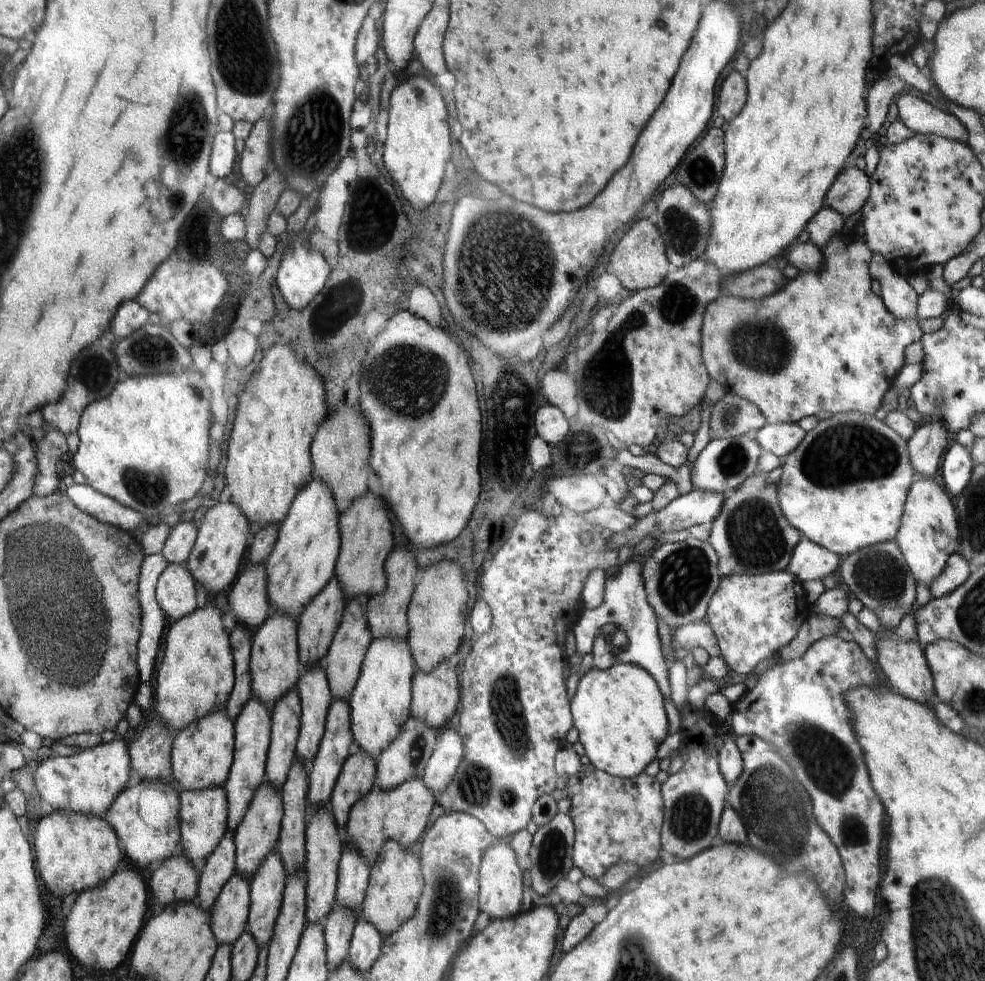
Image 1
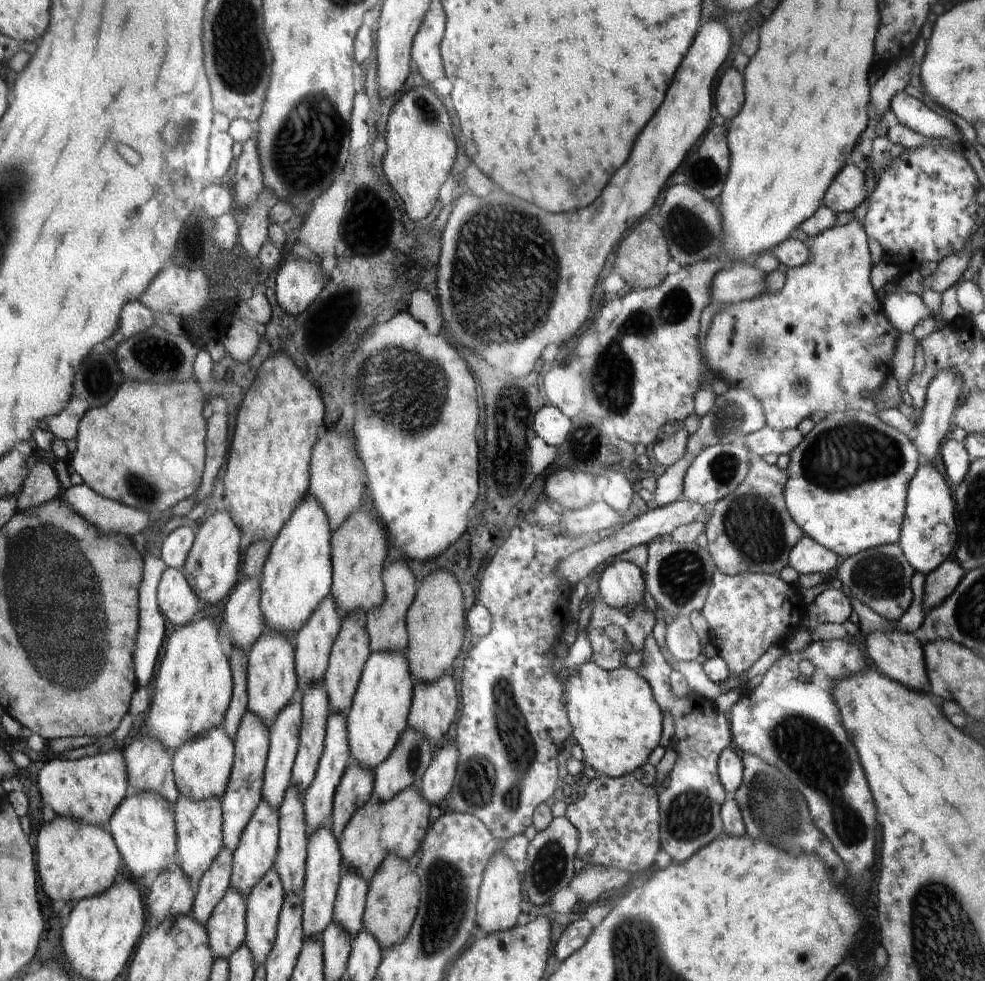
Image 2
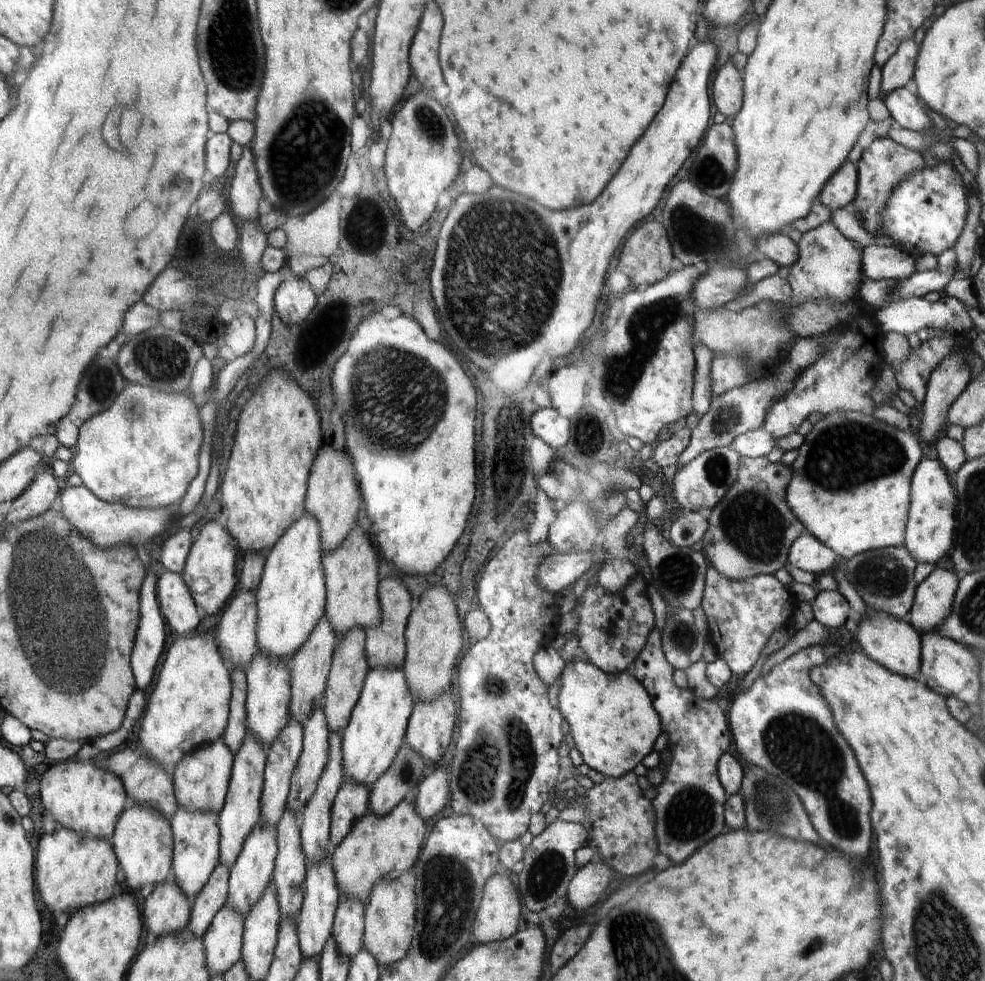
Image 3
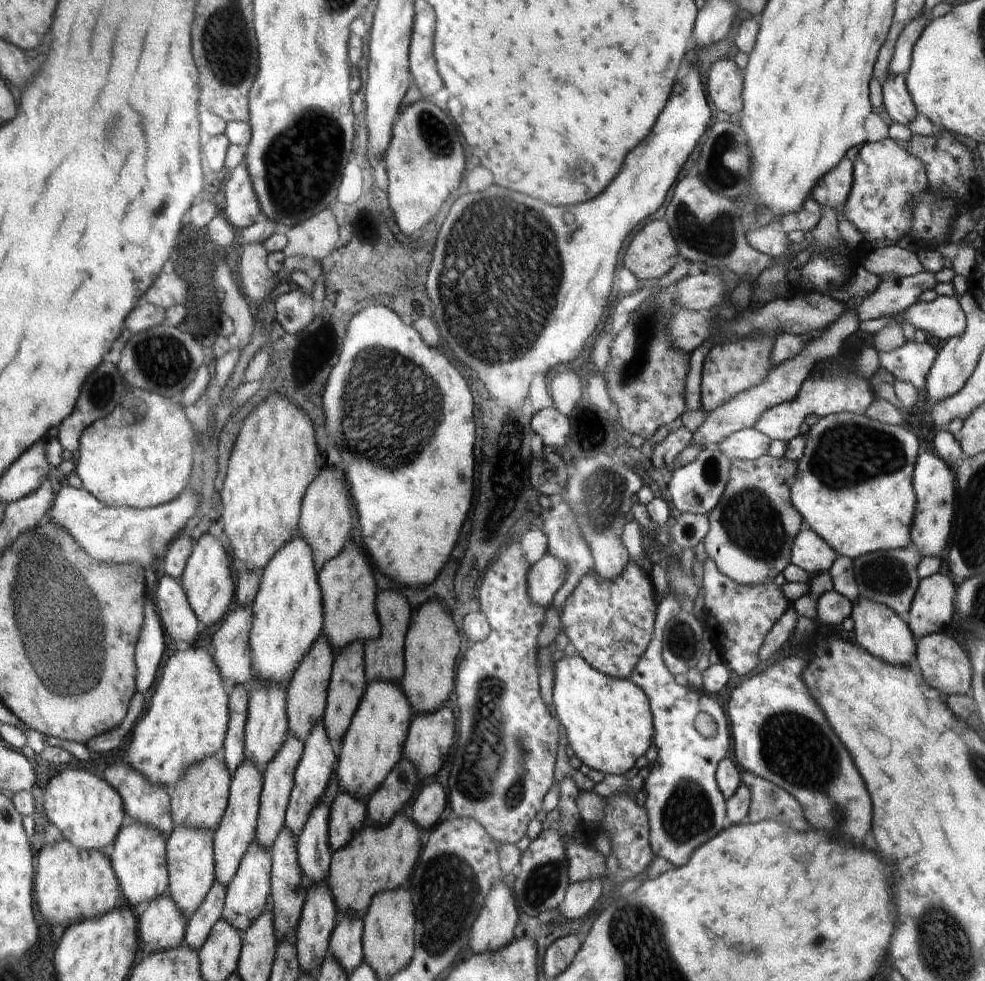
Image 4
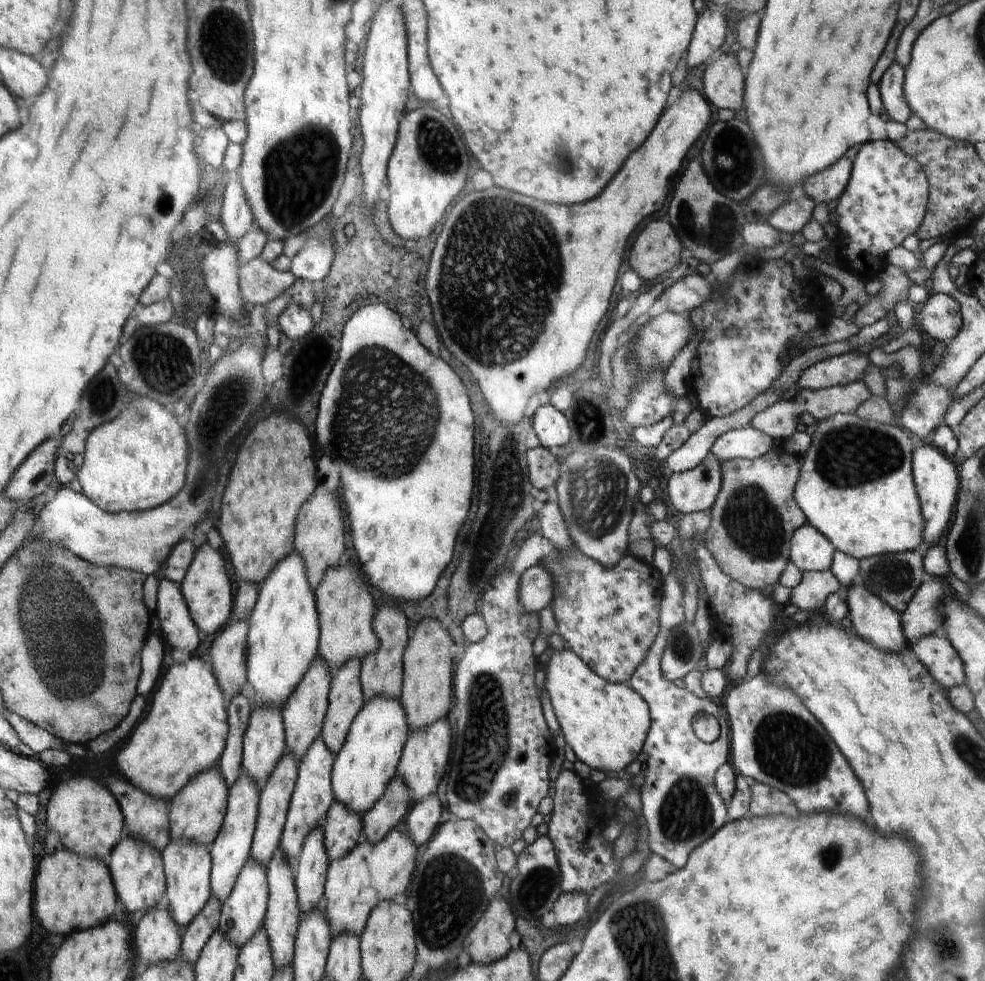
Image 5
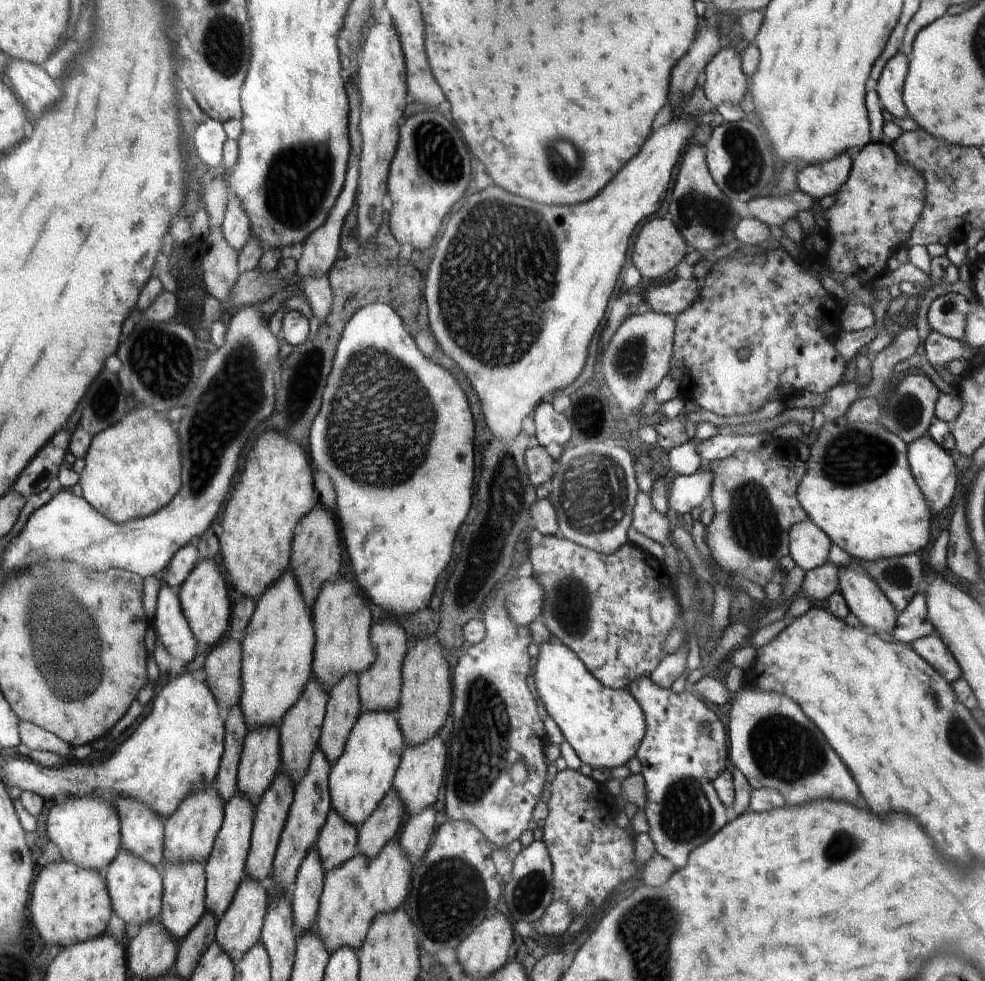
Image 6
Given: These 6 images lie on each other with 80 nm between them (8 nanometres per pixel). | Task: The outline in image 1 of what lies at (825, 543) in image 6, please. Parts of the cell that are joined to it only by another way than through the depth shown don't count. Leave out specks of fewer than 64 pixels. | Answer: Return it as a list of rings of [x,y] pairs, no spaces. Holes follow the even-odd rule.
[[[802,537],[792,550],[788,571],[800,582],[830,575],[841,565],[843,557]]]

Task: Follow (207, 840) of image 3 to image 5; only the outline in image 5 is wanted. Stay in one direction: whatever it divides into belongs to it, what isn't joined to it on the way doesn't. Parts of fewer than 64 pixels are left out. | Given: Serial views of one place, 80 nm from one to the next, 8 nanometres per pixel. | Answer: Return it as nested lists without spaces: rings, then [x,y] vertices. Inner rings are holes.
[[[170,842],[161,854],[167,879],[166,908],[172,914],[181,932],[184,932],[212,897],[210,851],[200,845]]]

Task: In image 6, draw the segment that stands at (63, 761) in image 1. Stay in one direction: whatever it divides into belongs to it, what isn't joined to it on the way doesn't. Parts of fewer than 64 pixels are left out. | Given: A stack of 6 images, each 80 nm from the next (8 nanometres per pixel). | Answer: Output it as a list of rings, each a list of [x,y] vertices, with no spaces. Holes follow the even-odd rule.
[[[95,794],[57,799],[48,812],[47,835],[58,846],[64,861],[75,862],[79,867],[95,870],[103,875],[111,866],[111,862],[115,860],[123,842],[122,827],[113,801],[104,801]]]

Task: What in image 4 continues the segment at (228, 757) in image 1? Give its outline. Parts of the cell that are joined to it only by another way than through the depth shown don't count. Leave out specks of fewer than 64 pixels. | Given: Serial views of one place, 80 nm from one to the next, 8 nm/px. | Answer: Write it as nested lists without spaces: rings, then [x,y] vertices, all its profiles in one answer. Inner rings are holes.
[[[221,754],[208,757],[198,765],[192,765],[174,789],[168,791],[171,798],[173,826],[205,831],[218,829],[230,802],[231,775]]]

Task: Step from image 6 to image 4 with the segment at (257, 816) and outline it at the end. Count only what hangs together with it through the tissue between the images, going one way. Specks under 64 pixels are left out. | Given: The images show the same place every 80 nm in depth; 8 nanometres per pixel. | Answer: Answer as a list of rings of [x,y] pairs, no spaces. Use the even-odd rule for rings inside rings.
[[[289,732],[288,738],[284,746],[281,747],[280,752],[262,769],[262,804],[259,806],[259,824],[255,841],[259,841],[259,845],[265,847],[267,850],[270,850],[278,833],[285,827],[285,812],[287,811],[291,790],[294,784],[294,773],[302,753],[302,742],[296,739],[292,732]]]

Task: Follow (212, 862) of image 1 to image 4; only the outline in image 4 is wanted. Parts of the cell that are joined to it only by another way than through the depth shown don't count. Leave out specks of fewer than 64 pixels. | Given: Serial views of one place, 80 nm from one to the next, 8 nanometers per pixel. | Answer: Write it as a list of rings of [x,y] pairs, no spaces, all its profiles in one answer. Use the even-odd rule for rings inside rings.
[[[216,880],[202,906],[187,918],[186,941],[194,950],[202,948],[210,930],[221,919],[226,893],[227,887]]]

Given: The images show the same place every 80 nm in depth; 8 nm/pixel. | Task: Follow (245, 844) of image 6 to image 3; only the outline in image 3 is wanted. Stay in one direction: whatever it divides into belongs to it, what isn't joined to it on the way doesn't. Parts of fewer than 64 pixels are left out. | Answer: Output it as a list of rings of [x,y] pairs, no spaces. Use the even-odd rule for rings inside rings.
[[[244,732],[244,742],[242,748],[236,752],[234,770],[232,770],[230,789],[227,793],[226,805],[219,813],[219,828],[221,831],[221,857],[219,864],[224,864],[228,871],[235,866],[243,846],[247,843],[252,830],[259,823],[262,816],[262,793],[263,778],[266,772],[267,751],[262,748],[262,744],[248,732]]]

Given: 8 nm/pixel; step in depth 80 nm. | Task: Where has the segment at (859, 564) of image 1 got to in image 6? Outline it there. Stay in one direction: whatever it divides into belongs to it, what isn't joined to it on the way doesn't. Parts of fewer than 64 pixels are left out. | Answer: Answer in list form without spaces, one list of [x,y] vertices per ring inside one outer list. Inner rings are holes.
[[[915,553],[865,562],[864,568],[883,590],[898,615],[921,589],[924,580],[920,559]]]

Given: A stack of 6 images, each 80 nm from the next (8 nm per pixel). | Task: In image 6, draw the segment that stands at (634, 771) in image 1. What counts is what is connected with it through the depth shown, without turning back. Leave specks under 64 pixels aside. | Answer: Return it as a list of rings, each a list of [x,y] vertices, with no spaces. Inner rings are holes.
[[[558,640],[539,644],[539,653],[534,658],[532,678],[535,680],[535,688],[547,714],[552,717],[565,740],[574,748],[586,771],[624,766],[636,756],[638,747],[646,734],[646,725],[643,710],[627,689],[616,690],[604,686],[592,676],[580,658]]]

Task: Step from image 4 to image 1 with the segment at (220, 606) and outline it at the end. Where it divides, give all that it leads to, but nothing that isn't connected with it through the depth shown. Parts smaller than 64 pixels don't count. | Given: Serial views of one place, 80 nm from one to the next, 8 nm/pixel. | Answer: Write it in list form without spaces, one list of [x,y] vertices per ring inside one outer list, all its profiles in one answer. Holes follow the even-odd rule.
[[[214,501],[206,506],[205,515],[199,519],[199,538],[191,553],[186,567],[196,582],[205,587],[206,592],[224,592],[222,588],[228,588],[238,576],[242,554],[246,552],[246,536],[248,536],[248,518],[242,514],[242,510],[230,501],[220,503]]]

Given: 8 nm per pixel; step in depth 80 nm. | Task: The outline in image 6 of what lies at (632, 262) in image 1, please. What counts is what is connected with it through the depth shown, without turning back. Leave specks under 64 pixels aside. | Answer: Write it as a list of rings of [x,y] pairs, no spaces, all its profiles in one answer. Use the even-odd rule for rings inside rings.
[[[669,217],[654,218],[642,226],[634,244],[632,260],[634,260],[634,266],[641,272],[642,278],[656,280],[656,278],[664,276],[666,272],[670,272],[679,262],[685,260],[684,257],[689,250],[690,248],[684,237]]]

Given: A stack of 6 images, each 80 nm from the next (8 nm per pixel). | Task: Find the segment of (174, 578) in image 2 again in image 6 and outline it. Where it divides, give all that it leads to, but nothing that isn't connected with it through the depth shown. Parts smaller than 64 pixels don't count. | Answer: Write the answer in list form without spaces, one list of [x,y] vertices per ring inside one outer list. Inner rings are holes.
[[[163,586],[158,594],[158,612],[153,621],[158,642],[168,654],[190,664],[196,656],[196,639],[182,612],[178,590]]]

